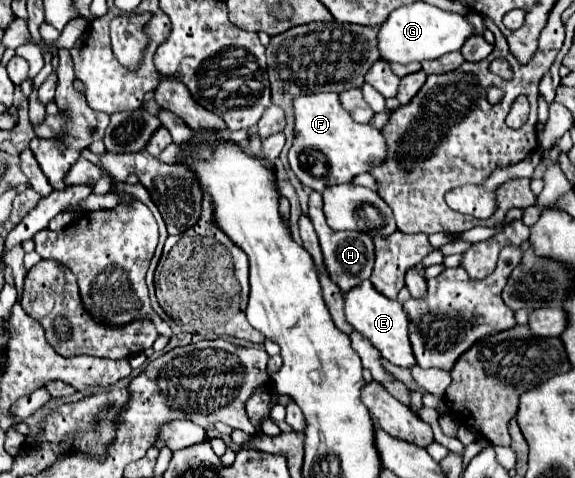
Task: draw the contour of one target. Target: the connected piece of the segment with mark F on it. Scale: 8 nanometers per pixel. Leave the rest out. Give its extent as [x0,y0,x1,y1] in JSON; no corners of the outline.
[288,94,386,192]

